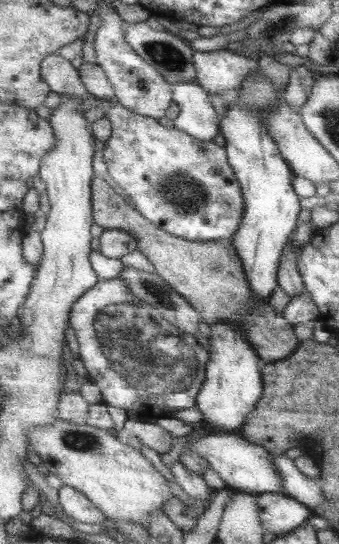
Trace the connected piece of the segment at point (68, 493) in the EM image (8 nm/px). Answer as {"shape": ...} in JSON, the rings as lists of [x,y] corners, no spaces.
{"shape":[[[65,485],[59,491],[59,503],[67,516],[83,523],[103,524],[108,517],[90,500],[86,493]]]}

